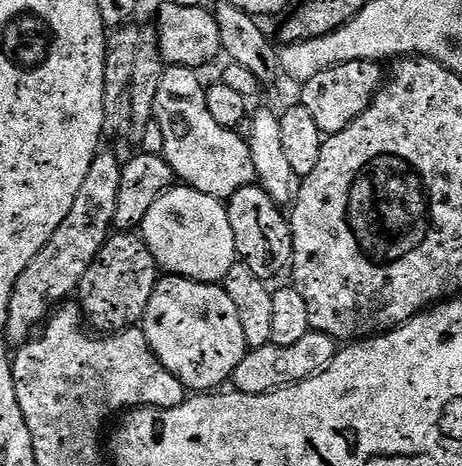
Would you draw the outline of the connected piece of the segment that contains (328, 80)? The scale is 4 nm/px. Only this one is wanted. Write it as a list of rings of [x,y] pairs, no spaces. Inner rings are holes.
[[[373,59],[345,61],[345,65],[333,65],[333,69],[325,69],[308,83],[302,84],[301,106],[309,109],[313,121],[317,121],[317,129],[321,129],[324,136],[341,133],[349,125],[353,125],[353,121],[357,121],[357,117],[361,117],[365,109],[369,109],[369,105],[379,94],[385,82],[383,67],[382,62]]]

